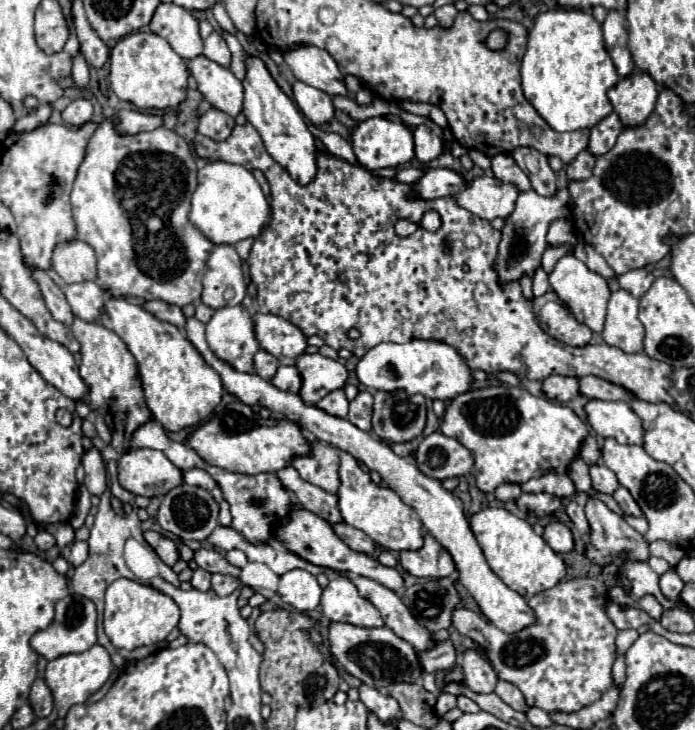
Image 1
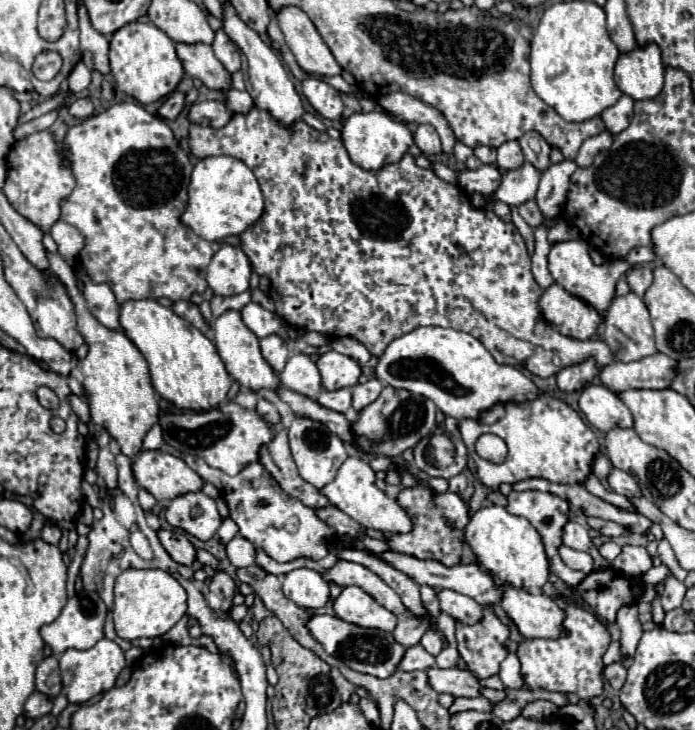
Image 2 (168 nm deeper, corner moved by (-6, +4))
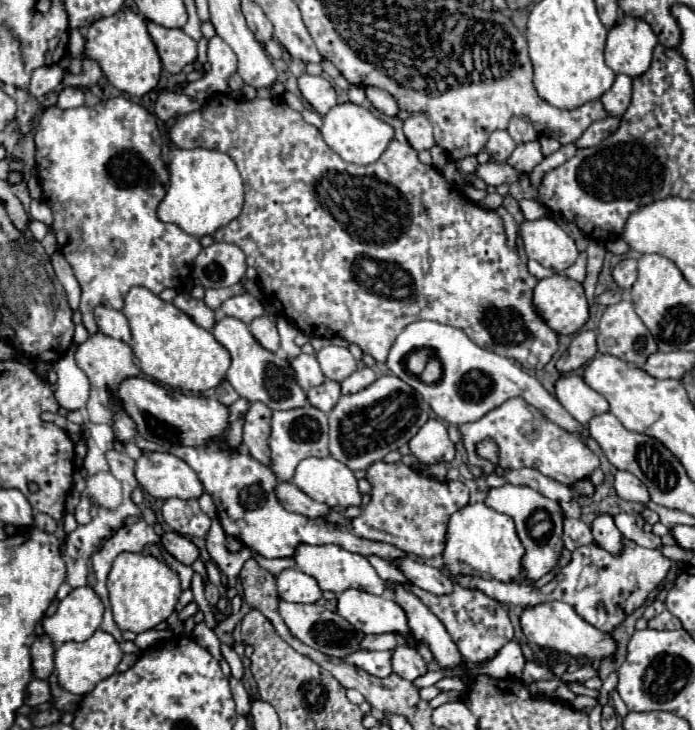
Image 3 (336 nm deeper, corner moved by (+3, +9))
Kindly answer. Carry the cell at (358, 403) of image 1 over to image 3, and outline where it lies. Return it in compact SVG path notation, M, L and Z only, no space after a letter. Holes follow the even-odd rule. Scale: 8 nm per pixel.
M369 367L357 369L353 375L349 375L347 379L341 381L341 393L343 393L343 395L357 393L357 391L365 389L367 385L371 385L375 379L377 379L377 375L375 375L373 369L369 369Z

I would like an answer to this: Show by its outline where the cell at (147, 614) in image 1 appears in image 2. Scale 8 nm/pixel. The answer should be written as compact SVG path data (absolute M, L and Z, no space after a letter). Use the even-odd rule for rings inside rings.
M124 570L114 588L114 628L124 640L158 638L186 614L186 590L164 570Z

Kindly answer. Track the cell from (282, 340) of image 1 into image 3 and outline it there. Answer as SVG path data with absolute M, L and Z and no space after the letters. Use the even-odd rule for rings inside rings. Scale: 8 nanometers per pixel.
M243 293L243 295L225 299L219 307L219 313L225 317L235 317L243 323L251 323L255 317L261 317L265 311L263 311L263 305L259 299L255 299L249 293Z

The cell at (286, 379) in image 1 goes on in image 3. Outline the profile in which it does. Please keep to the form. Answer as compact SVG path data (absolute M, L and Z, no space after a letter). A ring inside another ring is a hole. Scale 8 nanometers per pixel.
M301 353L297 359L293 359L293 369L297 373L297 383L309 391L315 385L321 385L325 381L325 375L319 367L319 361L315 355L305 355Z

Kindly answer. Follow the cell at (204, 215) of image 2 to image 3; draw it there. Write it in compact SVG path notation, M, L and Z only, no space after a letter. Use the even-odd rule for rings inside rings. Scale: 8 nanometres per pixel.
M173 149L173 159L169 163L169 187L163 197L163 201L157 207L157 217L165 223L179 225L185 233L193 237L213 235L219 227L225 227L231 223L243 207L243 179L237 171L237 165L233 159L221 151L215 149Z

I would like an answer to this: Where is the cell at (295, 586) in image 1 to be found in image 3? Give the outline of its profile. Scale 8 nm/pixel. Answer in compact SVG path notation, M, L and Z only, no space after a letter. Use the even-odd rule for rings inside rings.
M285 569L277 575L279 597L291 603L317 603L323 595L317 581L297 569Z

